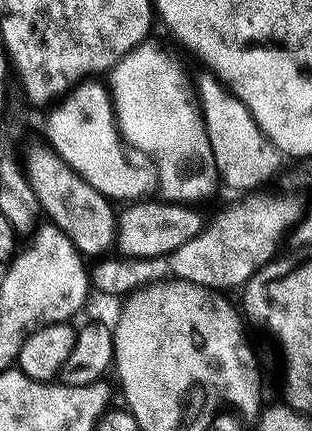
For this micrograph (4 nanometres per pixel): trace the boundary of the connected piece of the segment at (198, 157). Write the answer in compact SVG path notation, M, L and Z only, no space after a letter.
M146 41L126 53L108 72L107 78L122 140L151 159L153 171L161 167L155 173L160 198L165 200L173 195L169 202L182 205L200 204L197 195L212 200L219 191L213 184L213 174L217 172L215 156L209 159L213 150L211 141L205 143L209 136L205 117L195 98L194 84L193 87L189 84L180 65L167 52L160 51L153 41Z

